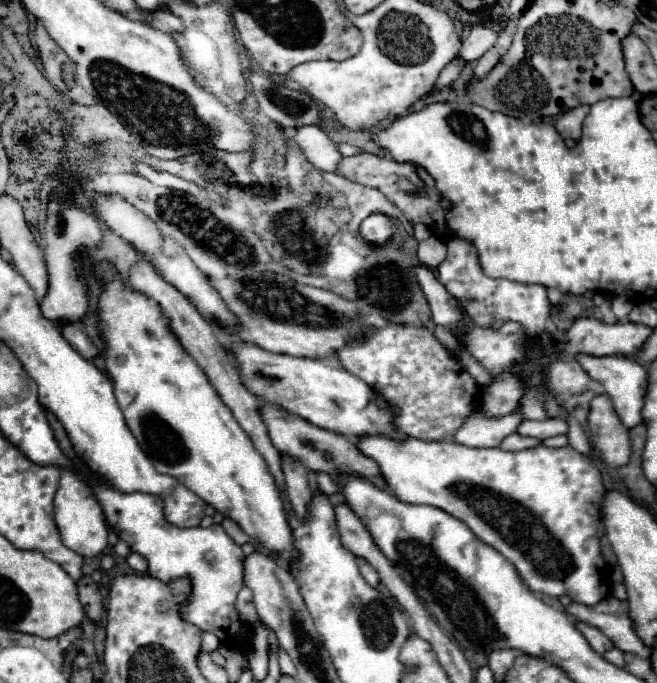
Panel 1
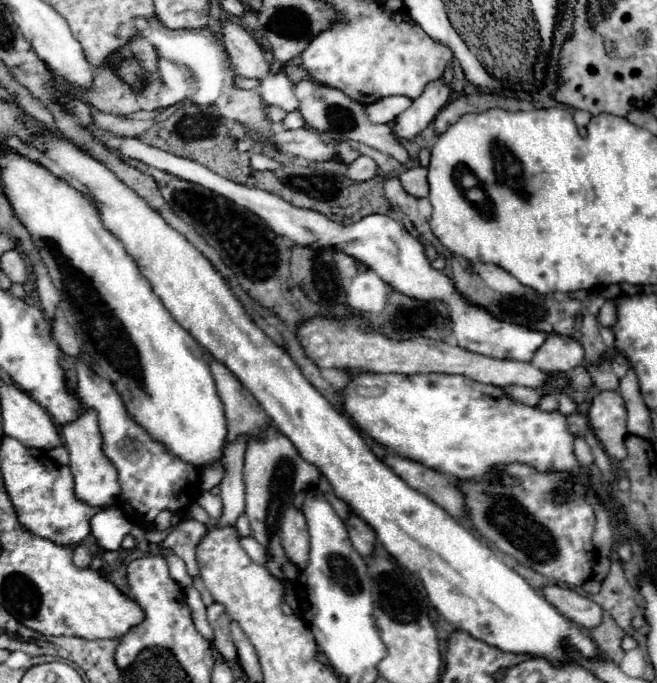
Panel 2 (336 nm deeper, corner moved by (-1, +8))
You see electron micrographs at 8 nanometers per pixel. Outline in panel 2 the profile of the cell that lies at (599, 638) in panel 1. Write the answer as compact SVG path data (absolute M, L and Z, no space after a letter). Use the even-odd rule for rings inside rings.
M548 584L548 586L542 586L540 592L560 614L564 614L576 626L596 628L602 620L602 608L596 602L566 586Z

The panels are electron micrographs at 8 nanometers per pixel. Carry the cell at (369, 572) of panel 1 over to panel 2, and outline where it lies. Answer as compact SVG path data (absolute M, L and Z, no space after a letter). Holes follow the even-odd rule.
M350 512L350 516L346 518L346 528L348 528L348 534L350 534L352 546L358 550L358 554L362 558L370 558L372 548L374 548L374 540L376 540L374 530L354 512Z

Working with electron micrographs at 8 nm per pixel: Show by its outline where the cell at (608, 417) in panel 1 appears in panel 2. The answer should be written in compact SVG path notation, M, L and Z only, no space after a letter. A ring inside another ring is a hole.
M598 392L588 410L590 426L608 456L626 458L626 408L618 392Z

